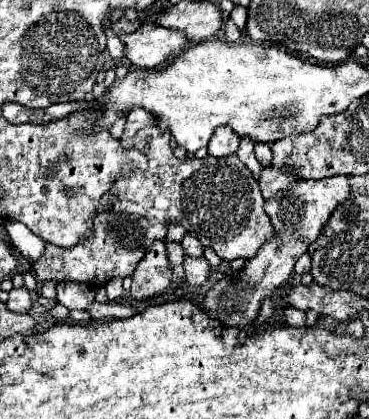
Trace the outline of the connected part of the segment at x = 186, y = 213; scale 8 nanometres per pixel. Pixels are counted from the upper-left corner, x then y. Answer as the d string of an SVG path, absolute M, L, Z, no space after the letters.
M140 107L128 113L122 145L138 147L146 155L148 159L146 173L142 175L126 173L124 177L116 179L112 189L104 193L104 197L100 199L90 237L80 239L78 245L70 249L46 245L42 257L34 263L30 261L30 267L34 269L38 281L44 281L44 279L78 281L92 287L102 287L114 277L120 277L120 279L130 277L136 265L140 263L140 259L144 257L144 253L148 253L150 245L158 239L164 239L166 225L170 223L180 223L182 227L186 227L188 233L196 233L200 243L204 247L212 247L216 255L224 261L234 261L238 257L252 259L256 251L260 251L260 245L264 245L264 241L270 241L274 237L272 219L264 211L264 199L258 189L258 181L252 177L250 169L234 153L220 159L208 155L204 159L178 161L170 149L170 133L160 127L160 119L154 113L148 113L146 109L140 109Z

